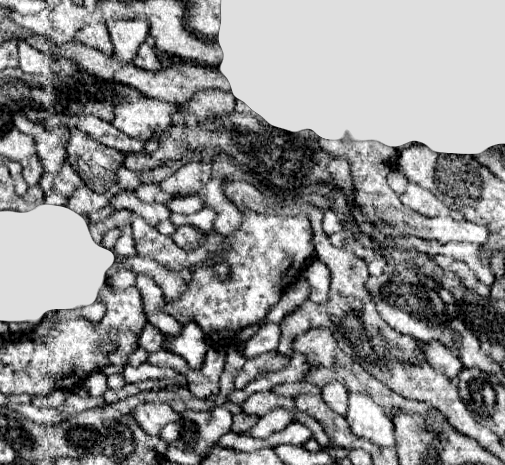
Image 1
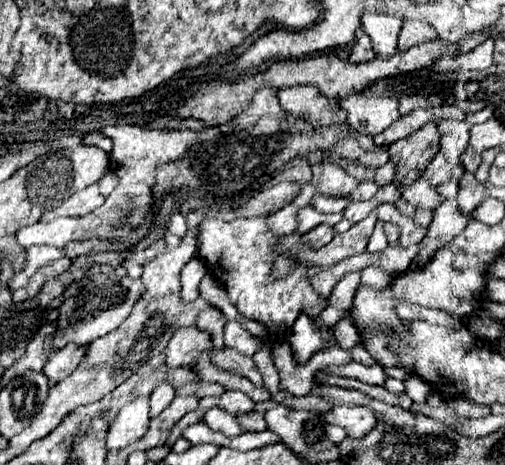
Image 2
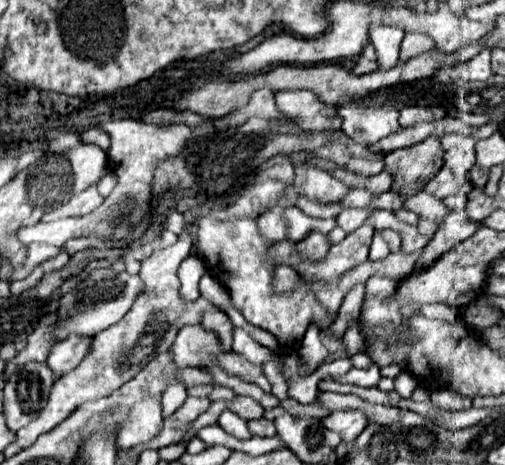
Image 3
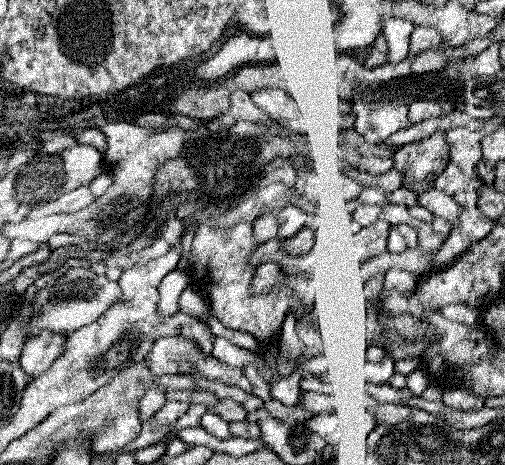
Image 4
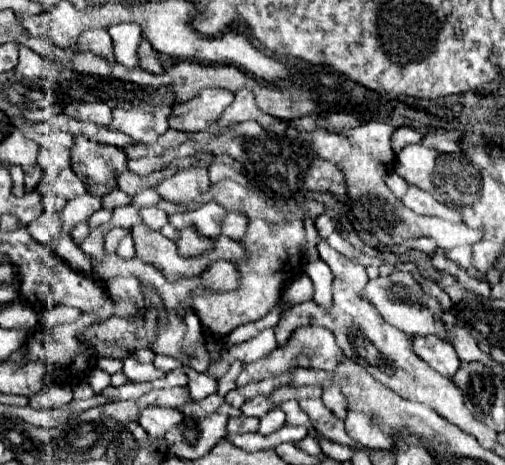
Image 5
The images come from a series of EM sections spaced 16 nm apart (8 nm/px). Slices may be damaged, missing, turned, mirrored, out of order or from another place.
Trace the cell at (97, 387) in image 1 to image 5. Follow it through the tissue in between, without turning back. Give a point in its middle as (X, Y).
(99, 380)

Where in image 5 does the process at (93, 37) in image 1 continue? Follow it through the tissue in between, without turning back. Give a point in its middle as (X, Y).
(97, 42)

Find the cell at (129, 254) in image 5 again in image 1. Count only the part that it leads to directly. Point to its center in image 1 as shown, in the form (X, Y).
(124, 246)

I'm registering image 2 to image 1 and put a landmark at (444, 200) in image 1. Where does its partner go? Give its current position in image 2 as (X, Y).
(61, 199)

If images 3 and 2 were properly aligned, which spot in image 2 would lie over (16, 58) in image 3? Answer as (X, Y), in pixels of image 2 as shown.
(28, 73)

